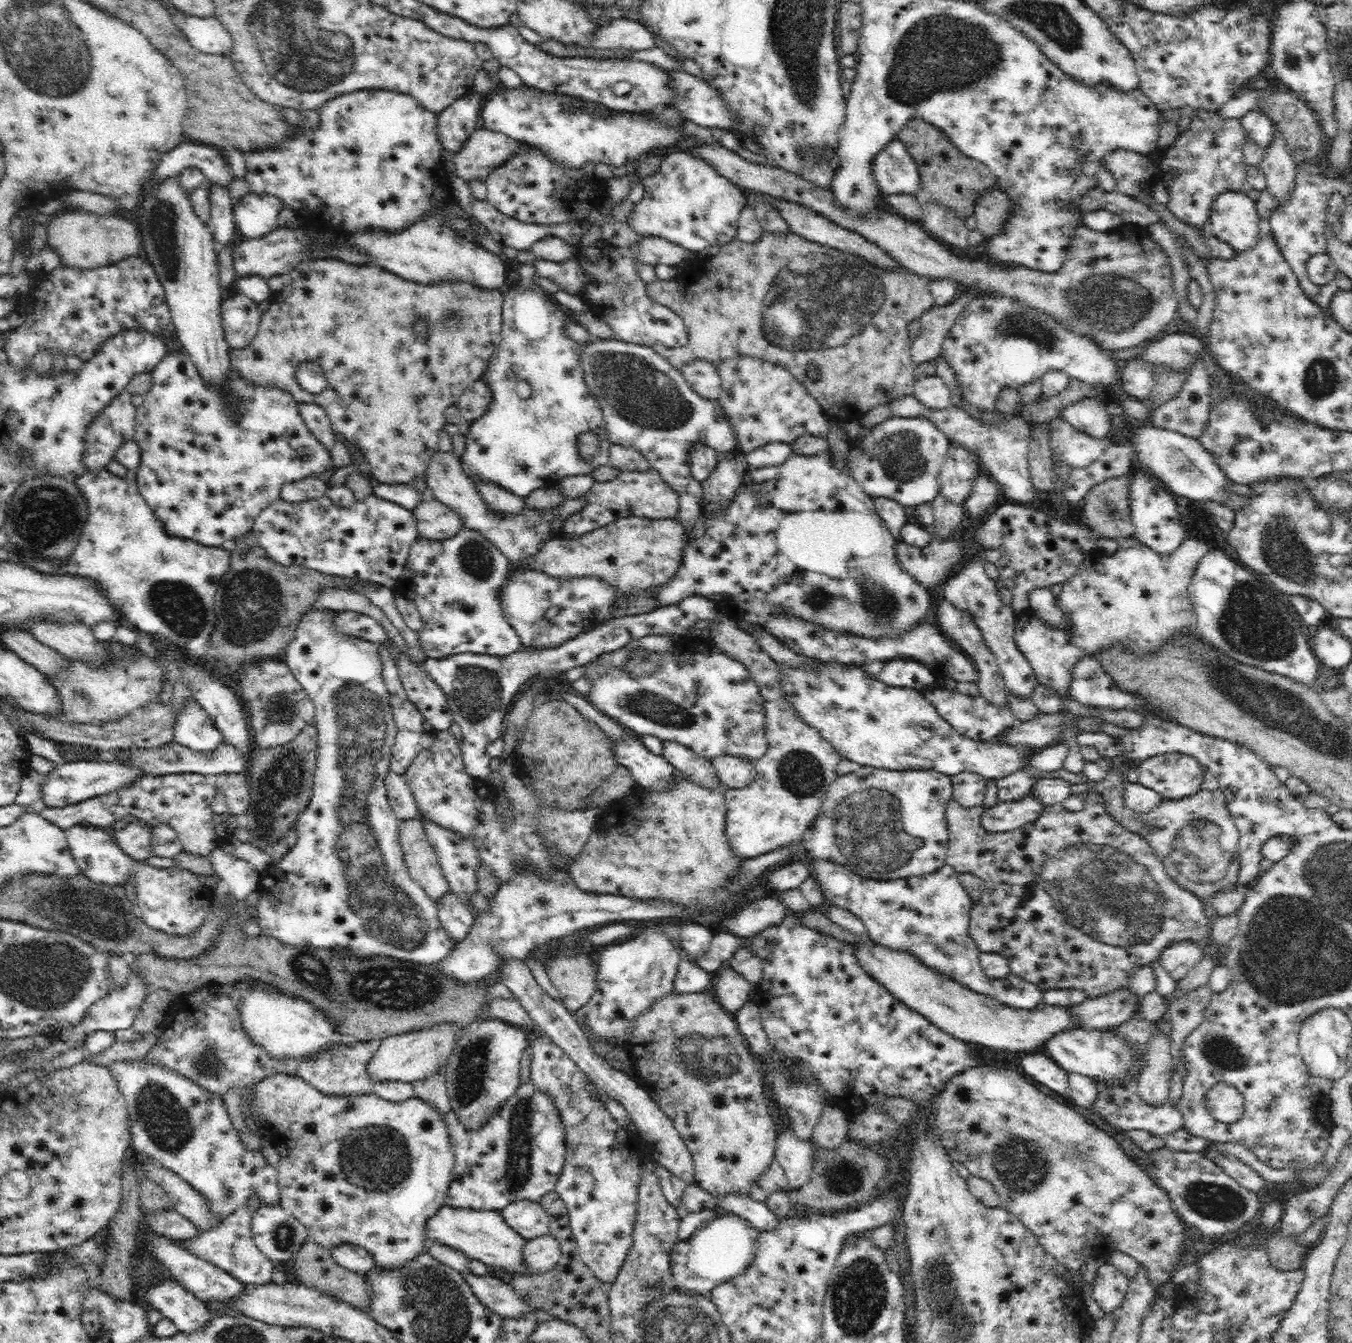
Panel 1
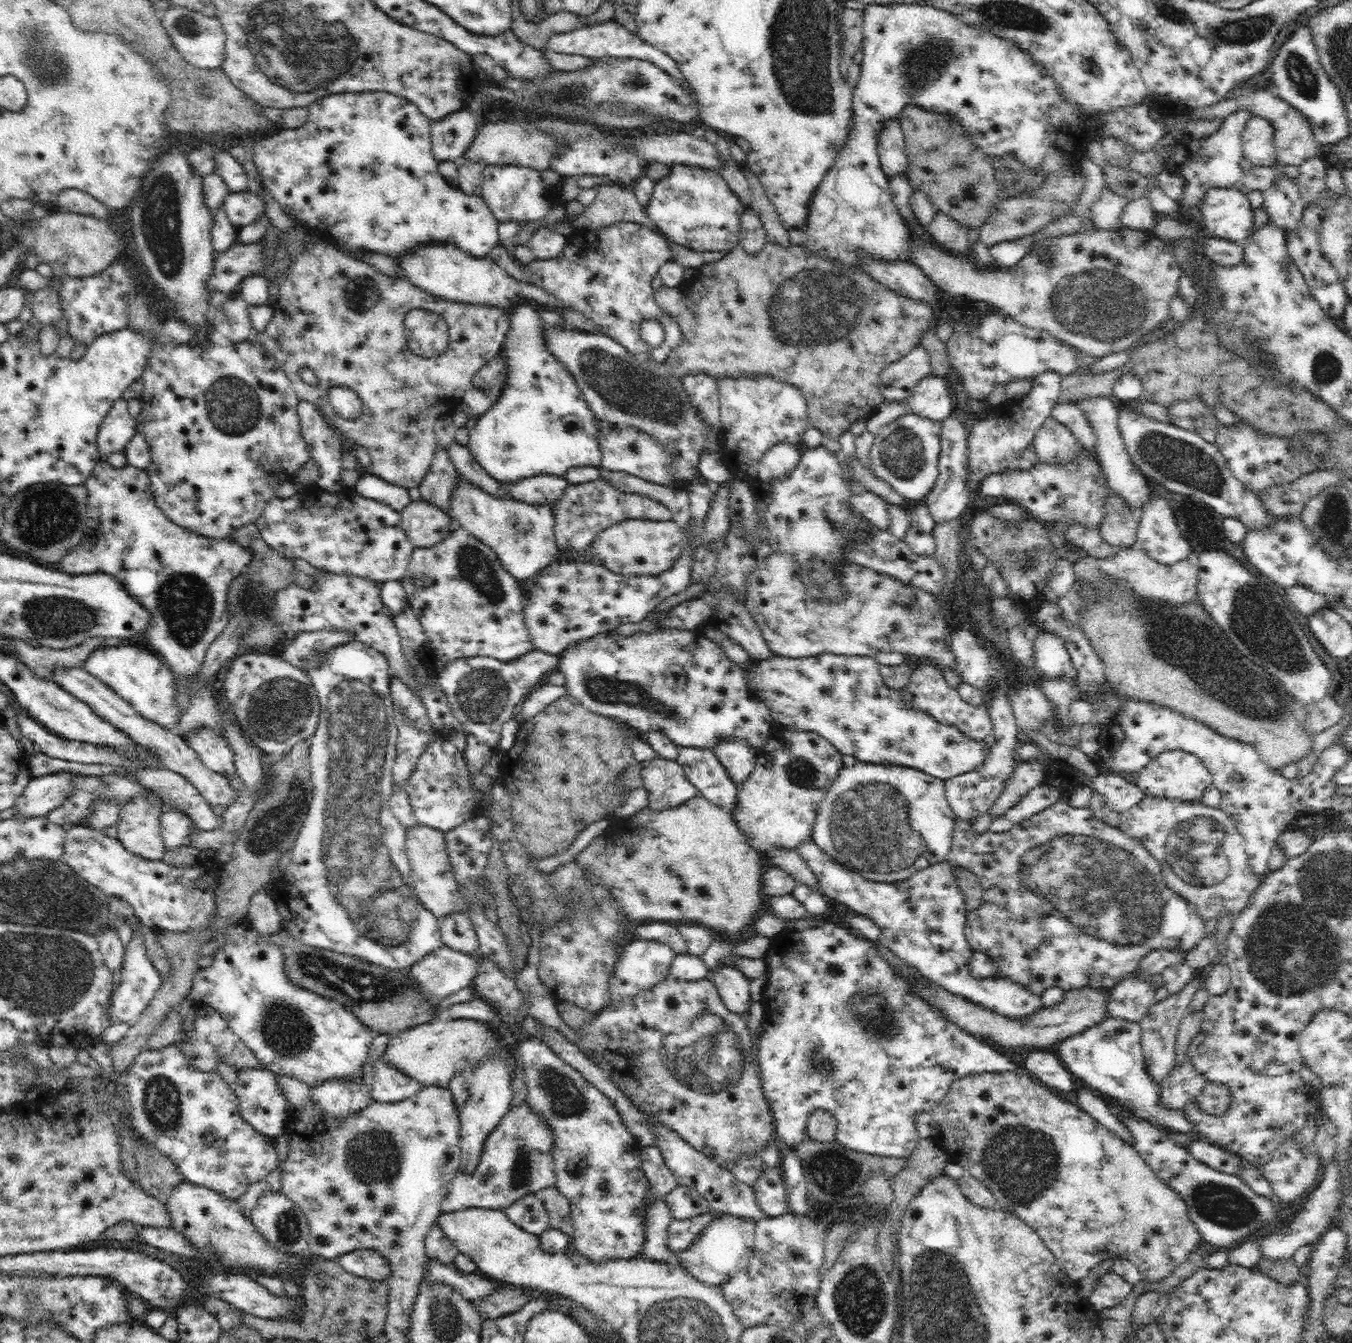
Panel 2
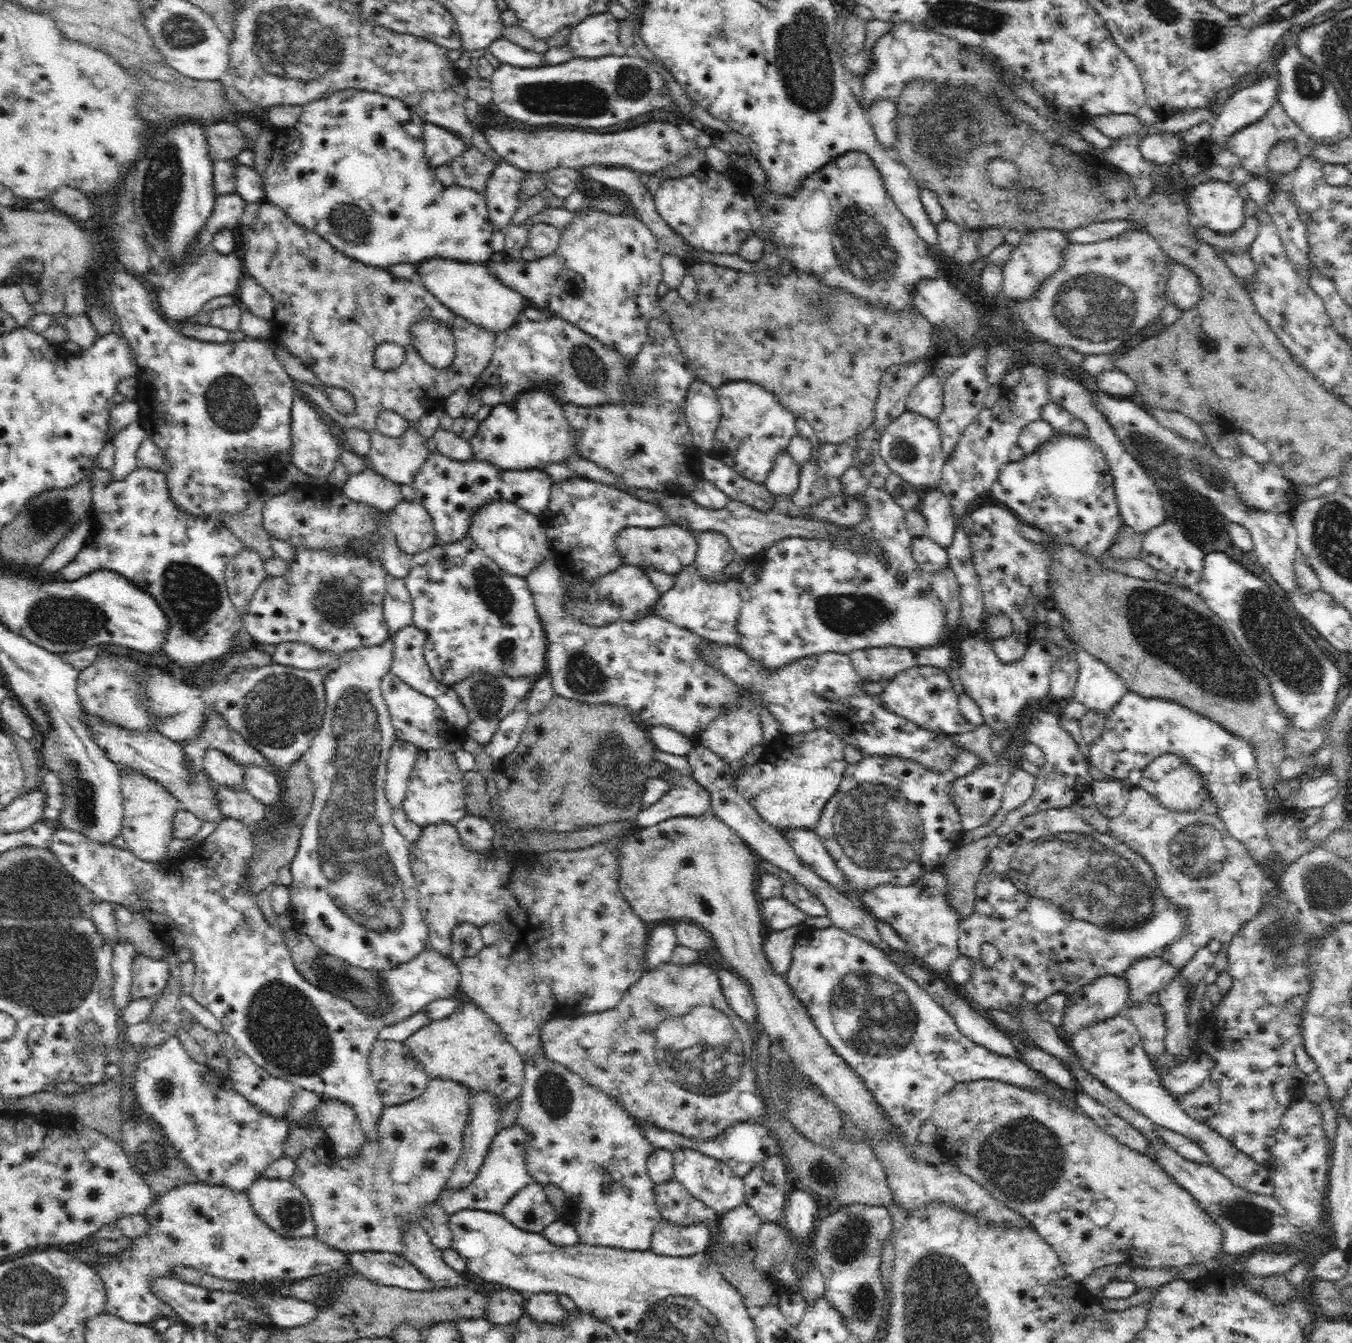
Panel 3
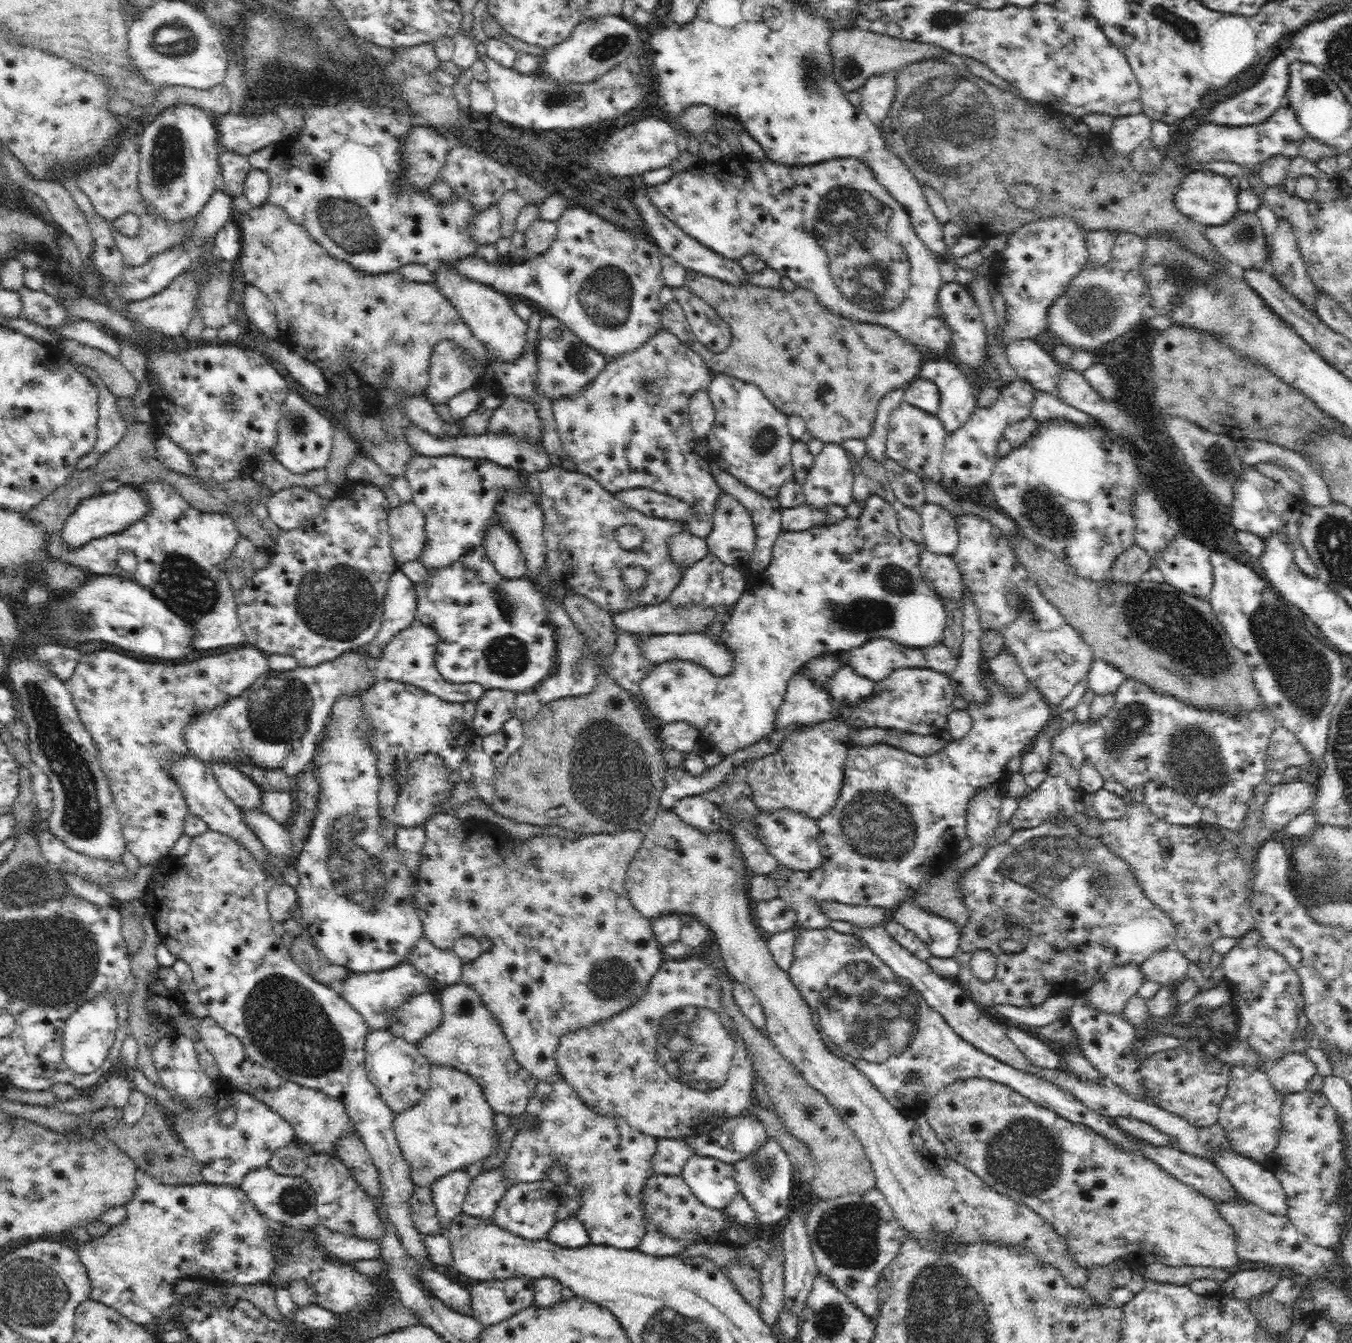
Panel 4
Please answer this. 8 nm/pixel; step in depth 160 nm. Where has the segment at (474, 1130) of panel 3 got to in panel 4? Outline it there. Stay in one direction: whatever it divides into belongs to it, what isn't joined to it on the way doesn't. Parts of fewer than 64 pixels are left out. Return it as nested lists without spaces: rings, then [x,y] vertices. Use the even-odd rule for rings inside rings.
[[[462,1168],[438,1177],[430,1185],[438,1219],[445,1233],[454,1218],[463,1212],[463,1202],[471,1180],[470,1175],[466,1173],[466,1168]]]

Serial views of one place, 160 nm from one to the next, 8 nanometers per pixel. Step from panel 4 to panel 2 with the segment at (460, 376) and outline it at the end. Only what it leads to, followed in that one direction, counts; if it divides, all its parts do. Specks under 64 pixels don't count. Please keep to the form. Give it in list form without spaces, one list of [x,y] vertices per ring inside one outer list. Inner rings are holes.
[[[412,309],[405,317],[404,333],[414,354],[432,358],[448,347],[449,327],[442,316],[424,309]]]

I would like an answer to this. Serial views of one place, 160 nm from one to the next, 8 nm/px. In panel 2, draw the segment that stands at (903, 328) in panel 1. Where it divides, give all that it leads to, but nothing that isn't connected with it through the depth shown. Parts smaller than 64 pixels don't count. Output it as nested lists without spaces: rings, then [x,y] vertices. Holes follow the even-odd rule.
[[[768,239],[764,248],[758,254],[748,254],[738,244],[735,250],[725,253],[721,260],[696,269],[691,280],[683,280],[675,288],[662,286],[659,290],[656,290],[655,300],[666,315],[678,322],[680,329],[682,329],[682,335],[684,335],[680,346],[672,350],[665,360],[672,374],[680,377],[690,373],[702,372],[718,379],[726,376],[742,376],[744,374],[749,374],[749,376],[769,374],[780,382],[789,382],[799,388],[800,393],[804,395],[806,407],[808,407],[807,413],[808,418],[810,418],[810,426],[820,430],[823,434],[821,445],[832,453],[838,453],[840,434],[844,434],[855,422],[867,420],[883,404],[884,397],[882,397],[880,384],[881,372],[886,368],[886,365],[891,365],[906,356],[914,346],[920,345],[922,335],[936,326],[932,305],[900,295],[900,293],[874,281],[868,273],[864,273],[861,269],[842,267],[842,265],[830,261],[830,259],[824,259],[818,254],[806,251],[803,246],[793,244],[788,248],[784,248],[784,246],[780,246],[779,243],[775,243],[772,239]]]

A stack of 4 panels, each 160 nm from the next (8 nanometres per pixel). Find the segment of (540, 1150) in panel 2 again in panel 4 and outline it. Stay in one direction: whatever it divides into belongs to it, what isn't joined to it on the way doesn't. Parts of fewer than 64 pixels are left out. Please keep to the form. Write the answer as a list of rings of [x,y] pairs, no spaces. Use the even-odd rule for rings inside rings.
[[[503,1165],[491,1171],[482,1171],[469,1184],[463,1212],[476,1218],[490,1219],[494,1216],[498,1201],[511,1184],[504,1174]]]

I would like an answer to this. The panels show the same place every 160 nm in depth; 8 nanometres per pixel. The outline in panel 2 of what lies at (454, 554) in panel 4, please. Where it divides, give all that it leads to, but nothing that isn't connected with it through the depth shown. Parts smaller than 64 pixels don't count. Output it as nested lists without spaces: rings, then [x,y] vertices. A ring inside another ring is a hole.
[[[438,443],[432,464],[419,486],[421,498],[450,514],[450,494],[460,477],[463,476],[456,470],[448,451]],[[538,475],[504,483],[510,497],[534,505],[553,506],[565,493],[569,482],[563,476]]]

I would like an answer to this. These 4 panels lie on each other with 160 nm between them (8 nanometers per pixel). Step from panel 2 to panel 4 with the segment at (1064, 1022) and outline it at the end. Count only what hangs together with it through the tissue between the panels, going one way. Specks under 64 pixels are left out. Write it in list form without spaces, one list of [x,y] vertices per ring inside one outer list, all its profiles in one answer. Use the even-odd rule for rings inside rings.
[[[1137,964],[1113,966],[1100,982],[1092,984],[1082,997],[1086,1005],[1098,1012],[1122,1014],[1127,1001],[1135,994],[1144,982],[1144,973]]]

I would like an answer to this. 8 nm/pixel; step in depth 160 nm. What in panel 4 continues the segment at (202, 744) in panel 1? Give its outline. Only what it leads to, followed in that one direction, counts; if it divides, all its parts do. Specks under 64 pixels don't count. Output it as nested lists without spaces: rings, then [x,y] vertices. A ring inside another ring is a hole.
[[[210,763],[221,790],[244,811],[262,810],[262,789],[232,764]]]

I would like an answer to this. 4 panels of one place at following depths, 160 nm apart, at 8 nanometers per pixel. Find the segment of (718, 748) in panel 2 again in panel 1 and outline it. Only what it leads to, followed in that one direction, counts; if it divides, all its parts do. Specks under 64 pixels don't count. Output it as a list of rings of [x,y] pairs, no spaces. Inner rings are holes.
[[[734,756],[718,757],[711,760],[717,778],[728,789],[741,789],[756,779],[757,771],[750,761]]]

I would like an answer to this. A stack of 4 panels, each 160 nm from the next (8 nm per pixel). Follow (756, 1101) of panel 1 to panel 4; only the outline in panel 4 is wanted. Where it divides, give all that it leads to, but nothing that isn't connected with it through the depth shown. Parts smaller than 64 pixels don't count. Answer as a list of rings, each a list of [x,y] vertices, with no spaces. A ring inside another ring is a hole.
[[[666,958],[654,974],[646,994],[631,1008],[604,1022],[566,1032],[560,1038],[556,1061],[560,1074],[598,1114],[613,1114],[644,1134],[680,1139],[709,1133],[753,1104],[753,1057],[731,1025],[721,1003],[719,972],[700,959]]]

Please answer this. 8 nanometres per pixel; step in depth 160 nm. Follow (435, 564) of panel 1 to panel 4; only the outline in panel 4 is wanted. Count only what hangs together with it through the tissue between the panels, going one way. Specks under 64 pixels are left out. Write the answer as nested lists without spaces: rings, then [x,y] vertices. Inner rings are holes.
[[[478,546],[450,566],[428,567],[430,578],[414,583],[416,589],[415,619],[438,633],[436,667],[446,681],[478,683],[484,690],[506,689],[514,692],[534,690],[553,672],[556,657],[556,633],[547,620],[544,597],[532,580],[504,578],[488,558],[486,549]]]

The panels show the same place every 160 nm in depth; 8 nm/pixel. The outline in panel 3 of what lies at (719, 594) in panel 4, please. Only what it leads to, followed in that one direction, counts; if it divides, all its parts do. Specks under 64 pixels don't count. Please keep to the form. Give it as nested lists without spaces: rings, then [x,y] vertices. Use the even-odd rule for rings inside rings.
[[[704,530],[696,535],[696,540],[698,542],[698,549],[696,550],[694,563],[699,576],[701,576],[704,580],[707,580],[708,582],[724,582],[727,579],[734,579],[734,577],[724,577],[724,568],[726,568],[726,566],[728,566],[728,564],[730,564],[730,562],[732,562],[734,558],[737,558],[735,551],[732,549],[732,546],[730,546],[730,542],[727,539],[727,536],[725,534],[722,534],[721,532]]]

